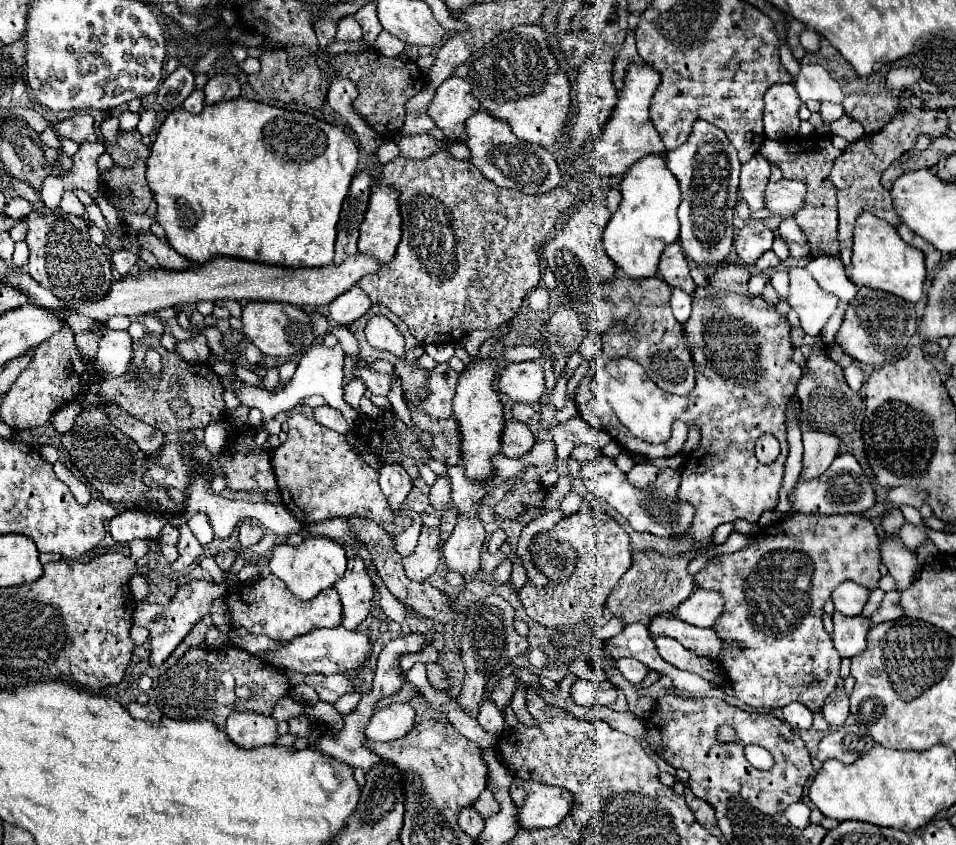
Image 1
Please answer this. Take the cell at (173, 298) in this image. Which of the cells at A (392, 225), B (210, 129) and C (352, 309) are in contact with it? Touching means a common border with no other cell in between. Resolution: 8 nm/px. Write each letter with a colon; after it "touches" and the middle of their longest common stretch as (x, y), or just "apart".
A: touches (371, 255)
B: touches (261, 262)
C: touches (340, 295)

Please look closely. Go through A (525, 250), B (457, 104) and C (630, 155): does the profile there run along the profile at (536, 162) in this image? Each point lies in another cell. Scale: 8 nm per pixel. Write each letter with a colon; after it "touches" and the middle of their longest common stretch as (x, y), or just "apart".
A: touches (506, 187)
B: touches (465, 122)
C: apart

